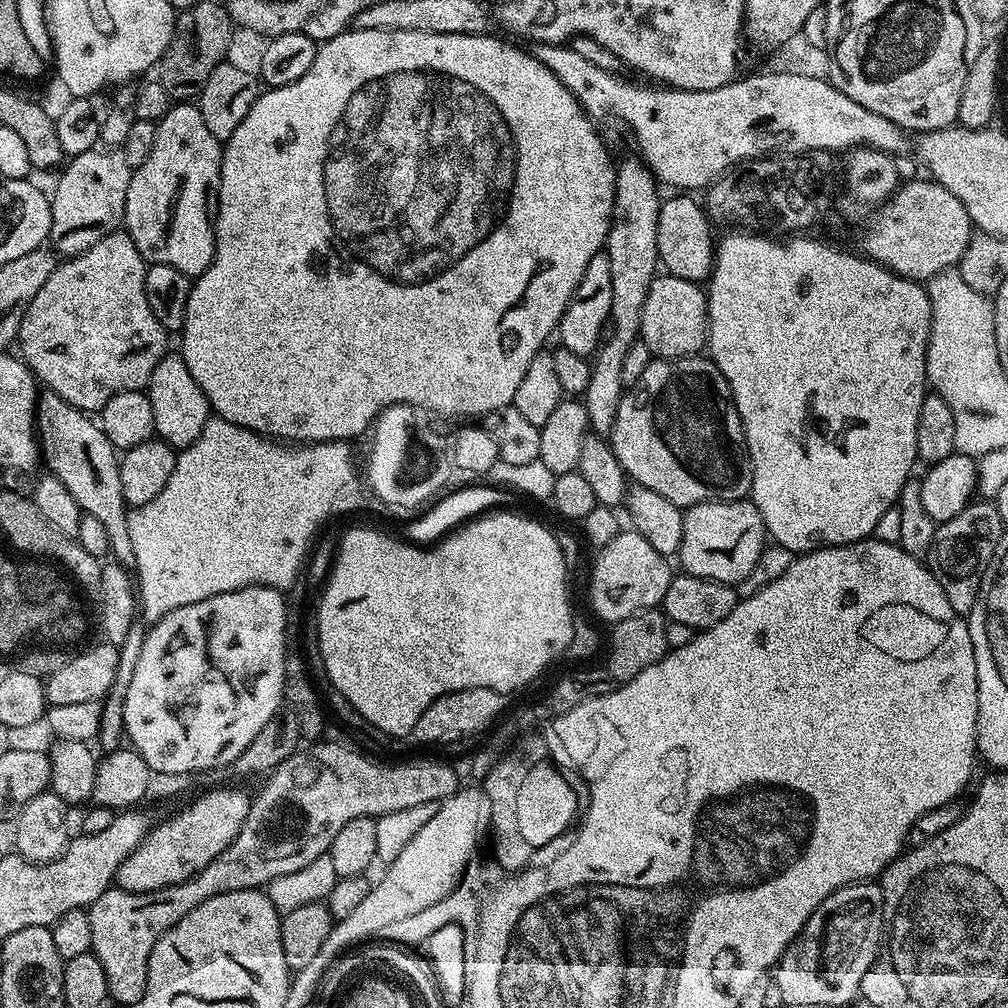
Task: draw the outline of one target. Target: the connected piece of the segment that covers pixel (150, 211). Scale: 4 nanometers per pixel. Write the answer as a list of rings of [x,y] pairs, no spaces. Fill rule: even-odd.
[[[192,102],[173,103],[156,124],[150,158],[134,169],[132,181],[126,190],[123,227],[148,264],[174,266],[174,270],[182,270],[182,274],[190,278],[202,275],[212,265],[212,259],[216,257],[216,230],[210,208],[208,212],[208,199],[211,196],[213,199],[220,187],[221,159],[221,141],[216,140],[210,130],[206,130],[199,107]]]

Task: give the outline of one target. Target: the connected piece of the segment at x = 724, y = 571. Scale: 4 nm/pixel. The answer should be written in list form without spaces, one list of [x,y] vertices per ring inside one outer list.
[[[751,499],[711,500],[684,512],[678,561],[689,576],[735,586],[750,574],[750,570],[754,570],[765,547],[766,529],[760,511]]]

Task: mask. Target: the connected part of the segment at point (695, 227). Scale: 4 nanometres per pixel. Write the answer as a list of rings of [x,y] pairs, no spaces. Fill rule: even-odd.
[[[672,194],[672,196],[663,201],[658,214],[658,230],[657,230],[657,254],[659,263],[662,265],[663,271],[670,276],[677,276],[683,280],[691,280],[693,282],[704,282],[711,277],[712,266],[714,263],[714,240],[712,244],[712,228],[710,217],[696,200],[691,200],[688,194]]]

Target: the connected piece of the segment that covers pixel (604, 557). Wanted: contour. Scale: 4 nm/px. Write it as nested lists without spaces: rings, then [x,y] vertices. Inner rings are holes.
[[[622,530],[606,547],[599,549],[592,568],[592,608],[607,622],[630,618],[635,612],[646,612],[663,605],[666,586],[670,586],[674,569],[669,561],[642,534]]]

